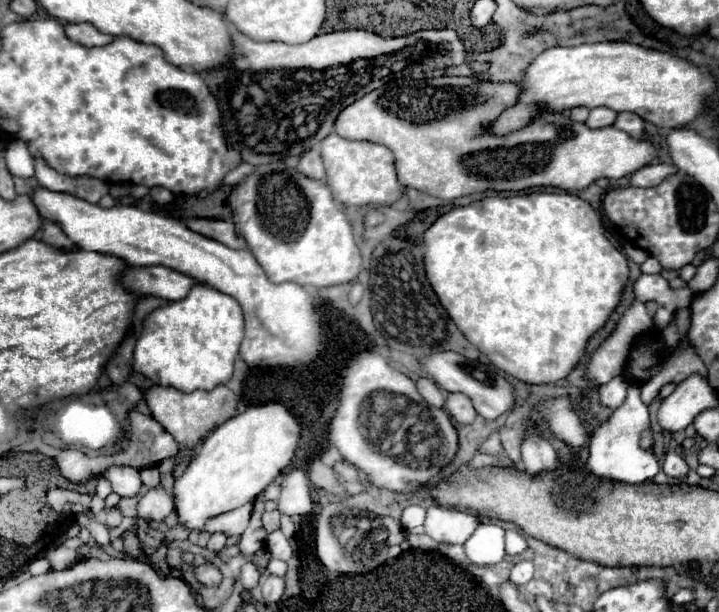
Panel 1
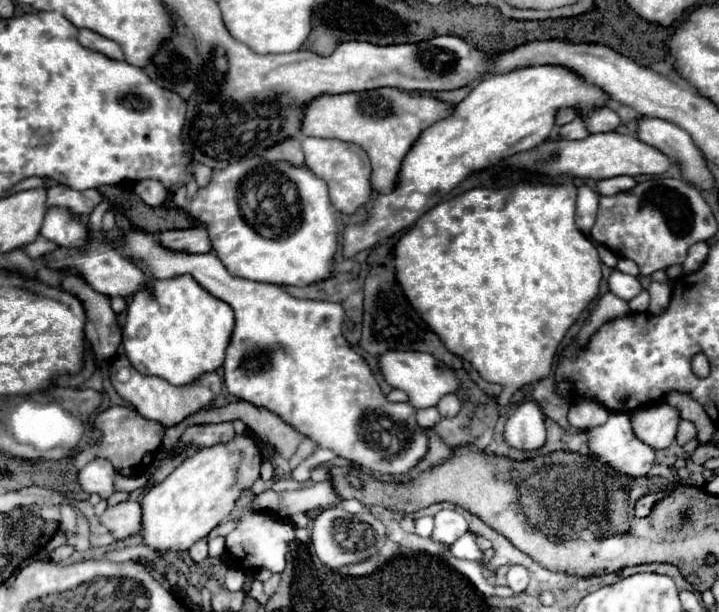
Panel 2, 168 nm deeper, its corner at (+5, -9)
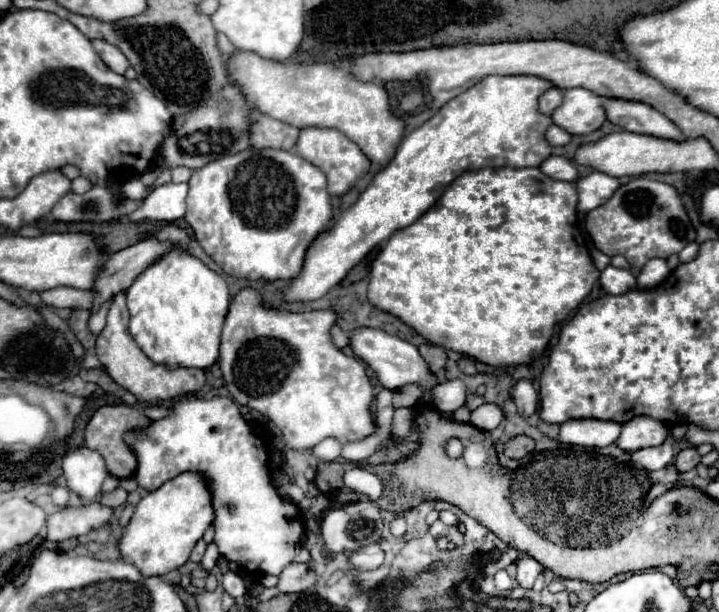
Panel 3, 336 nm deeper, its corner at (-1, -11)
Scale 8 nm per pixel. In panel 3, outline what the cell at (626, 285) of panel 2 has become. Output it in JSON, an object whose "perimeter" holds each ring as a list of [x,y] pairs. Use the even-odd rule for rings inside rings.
{"perimeter":[[[608,265],[608,269],[600,273],[600,283],[602,283],[602,289],[610,295],[624,295],[626,291],[638,289],[636,277],[628,269],[618,269],[612,265]]]}

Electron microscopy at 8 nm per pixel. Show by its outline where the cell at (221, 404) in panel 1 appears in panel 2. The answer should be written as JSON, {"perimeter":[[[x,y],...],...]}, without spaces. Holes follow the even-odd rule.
{"perimeter":[[[118,355],[114,359],[114,371],[110,371],[110,381],[114,385],[114,389],[118,391],[118,395],[126,401],[130,401],[134,405],[134,409],[146,417],[146,419],[154,419],[162,425],[176,425],[180,423],[184,417],[188,417],[190,413],[198,411],[200,407],[210,405],[222,389],[222,379],[218,377],[218,373],[210,371],[200,375],[194,383],[188,385],[170,385],[166,379],[162,377],[152,377],[152,375],[142,375],[140,371],[136,371],[132,367],[132,363],[128,361],[126,355]]]}

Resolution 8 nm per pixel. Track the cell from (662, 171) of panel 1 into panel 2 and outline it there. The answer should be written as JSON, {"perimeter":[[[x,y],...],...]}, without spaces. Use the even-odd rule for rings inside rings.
{"perimeter":[[[632,177],[600,179],[600,181],[596,181],[596,193],[598,195],[612,195],[612,193],[620,193],[624,189],[632,189],[632,185],[636,185],[636,181]]]}

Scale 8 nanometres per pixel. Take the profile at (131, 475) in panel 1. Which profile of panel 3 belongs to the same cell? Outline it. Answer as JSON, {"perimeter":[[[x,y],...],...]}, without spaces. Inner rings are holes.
{"perimeter":[[[80,447],[80,449],[72,451],[72,453],[68,453],[64,457],[62,471],[64,471],[66,485],[74,493],[78,493],[82,499],[94,501],[94,499],[98,499],[98,495],[102,495],[102,483],[108,477],[108,471],[106,471],[106,463],[102,463],[102,455],[98,455],[98,451],[92,451],[88,447]]]}

